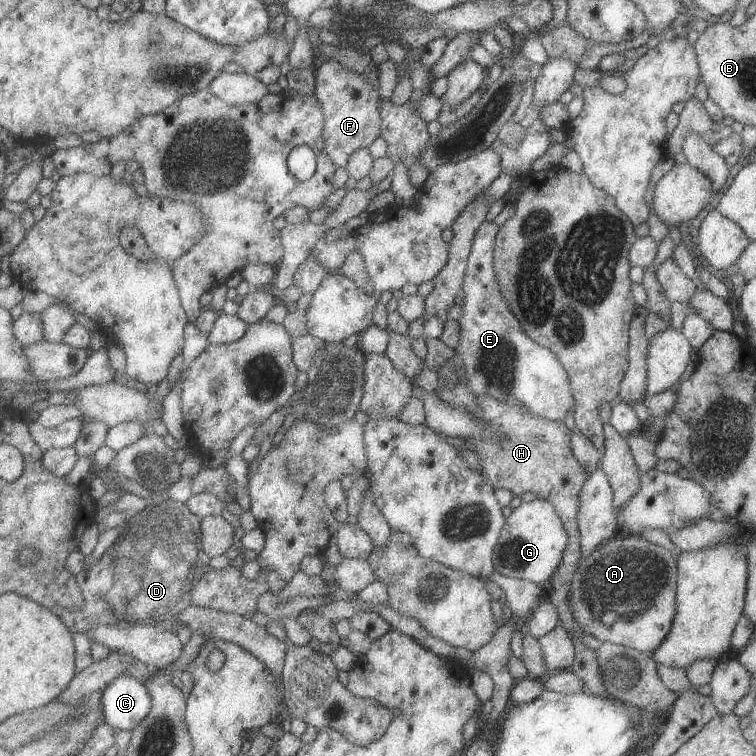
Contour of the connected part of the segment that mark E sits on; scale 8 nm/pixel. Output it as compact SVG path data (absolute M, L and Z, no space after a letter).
M493 220L483 221L474 230L460 302L463 314L458 319L462 335L455 350L464 362L466 377L476 395L492 396L502 406L507 398L513 397L530 413L550 421L562 422L574 406L567 373L550 350L539 346L525 333L504 299L494 270L493 252L497 234L498 227Z

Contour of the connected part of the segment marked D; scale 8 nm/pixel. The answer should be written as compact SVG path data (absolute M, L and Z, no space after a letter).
M173 499L161 502L159 505L147 506L126 525L126 529L115 542L88 570L82 569L76 577L82 593L86 596L86 604L77 608L61 608L54 610L72 632L85 633L96 626L118 626L130 628L134 626L154 626L173 619L184 611L194 598L191 594L203 575L209 572L209 559L201 549L202 518L198 517L187 502Z

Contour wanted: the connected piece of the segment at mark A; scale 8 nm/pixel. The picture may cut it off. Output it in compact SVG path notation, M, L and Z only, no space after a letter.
M639 535L617 536L580 560L570 580L570 609L584 634L651 653L675 616L676 578L676 558L669 550L645 542Z

